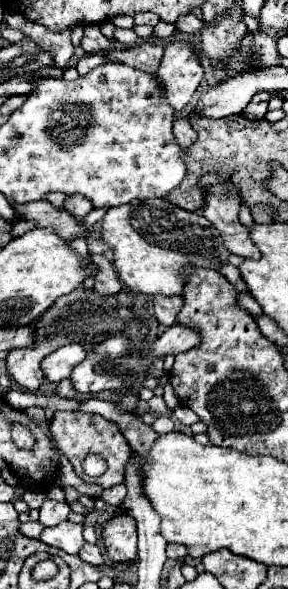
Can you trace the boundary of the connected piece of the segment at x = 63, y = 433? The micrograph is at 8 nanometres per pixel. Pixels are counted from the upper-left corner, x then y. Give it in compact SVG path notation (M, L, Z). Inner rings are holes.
M55 412L50 424L50 431L57 448L71 460L77 476L85 482L91 484L99 484L103 488L115 486L119 482L123 482L123 472L125 472L125 464L129 460L131 454L131 446L129 442L123 438L123 434L119 432L117 424L111 420L105 420L103 416L97 414L83 414L83 412ZM87 454L97 454L107 462L107 470L105 474L91 478L85 474L83 470L83 460L87 458Z

